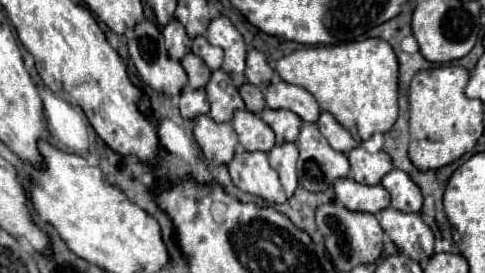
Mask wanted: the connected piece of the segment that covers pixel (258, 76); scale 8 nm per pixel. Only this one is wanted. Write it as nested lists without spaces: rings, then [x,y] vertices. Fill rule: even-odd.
[[[251,49],[247,53],[247,69],[245,69],[245,77],[251,85],[255,87],[263,87],[269,85],[273,79],[273,69],[269,67],[269,63],[265,61],[265,55],[257,49]]]

